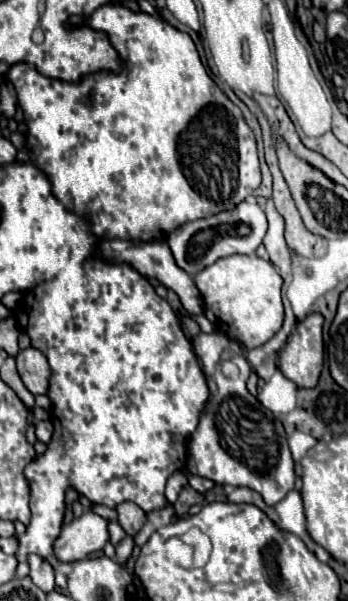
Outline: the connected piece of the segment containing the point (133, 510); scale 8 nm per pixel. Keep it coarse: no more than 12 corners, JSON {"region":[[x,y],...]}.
{"region":[[121,504],[119,524],[127,536],[137,536],[147,514],[137,504]]}

